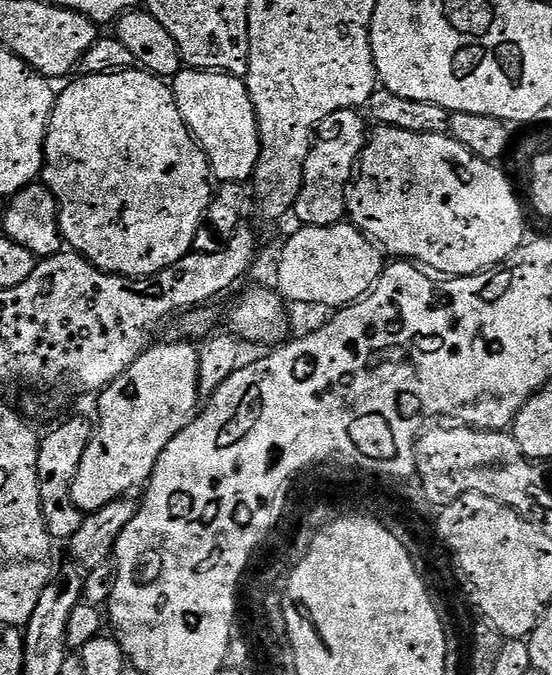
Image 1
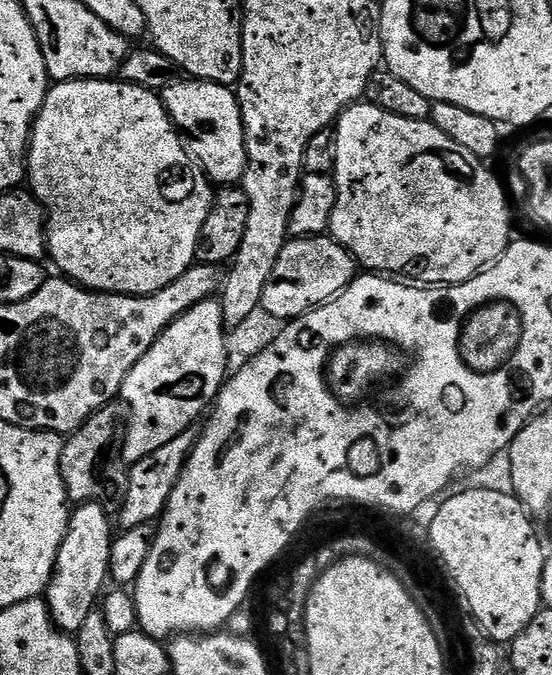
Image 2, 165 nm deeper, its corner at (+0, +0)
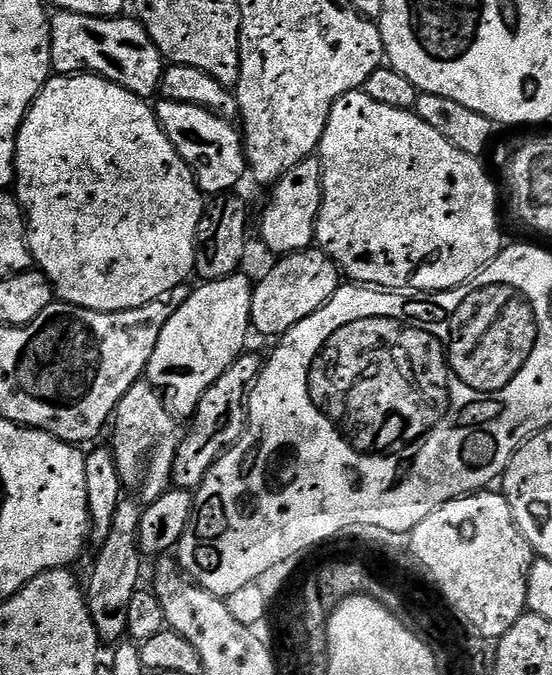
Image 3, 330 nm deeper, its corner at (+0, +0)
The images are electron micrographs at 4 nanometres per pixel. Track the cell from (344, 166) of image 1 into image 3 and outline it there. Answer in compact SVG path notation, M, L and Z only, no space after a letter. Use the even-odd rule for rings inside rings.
M315 167L292 168L278 181L274 191L276 196L268 200L264 213L260 216L260 236L264 244L276 254L303 252L313 247L316 238L316 219L320 213L320 202L324 198L321 177Z

